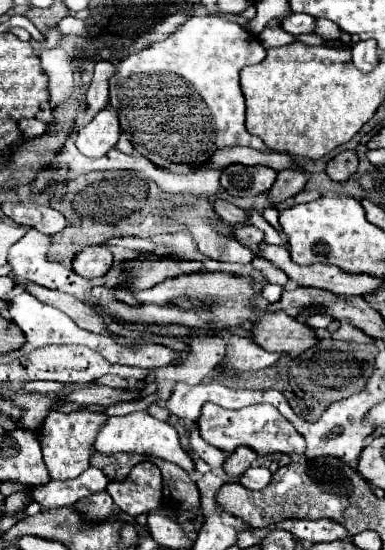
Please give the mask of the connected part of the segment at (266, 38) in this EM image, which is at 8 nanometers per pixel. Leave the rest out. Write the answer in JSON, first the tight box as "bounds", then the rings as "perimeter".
{"bounds":[257,27,295,49],"perimeter":[[[265,27],[257,39],[261,41],[261,45],[265,45],[265,49],[271,49],[271,47],[281,47],[281,45],[287,45],[291,41],[295,41],[293,35],[281,31],[279,27]]]}

